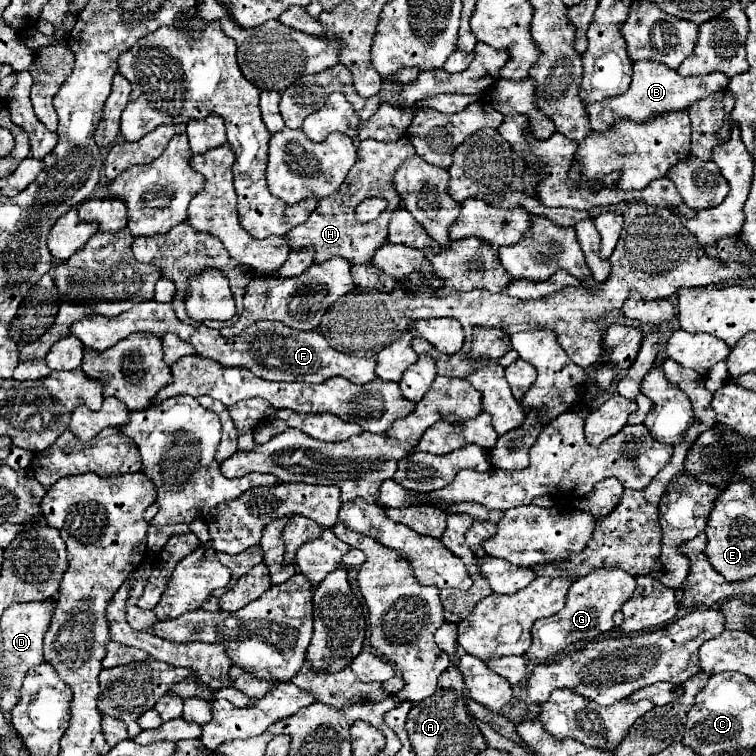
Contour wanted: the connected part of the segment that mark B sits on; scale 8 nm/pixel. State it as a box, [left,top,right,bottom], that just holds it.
[586,60,729,132]

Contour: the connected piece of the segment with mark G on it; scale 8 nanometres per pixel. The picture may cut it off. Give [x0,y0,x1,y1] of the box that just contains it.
[527,566,635,662]

